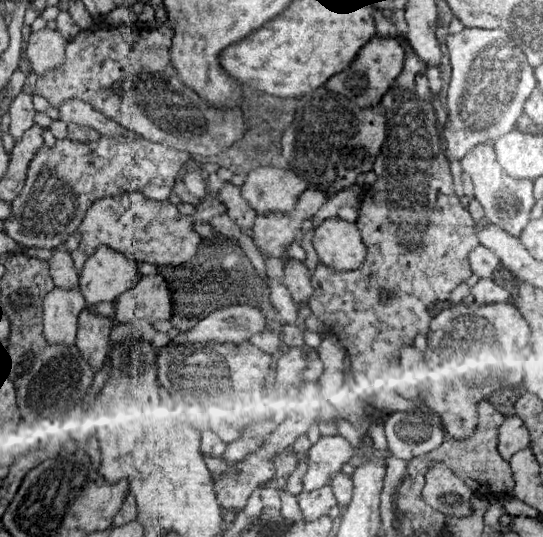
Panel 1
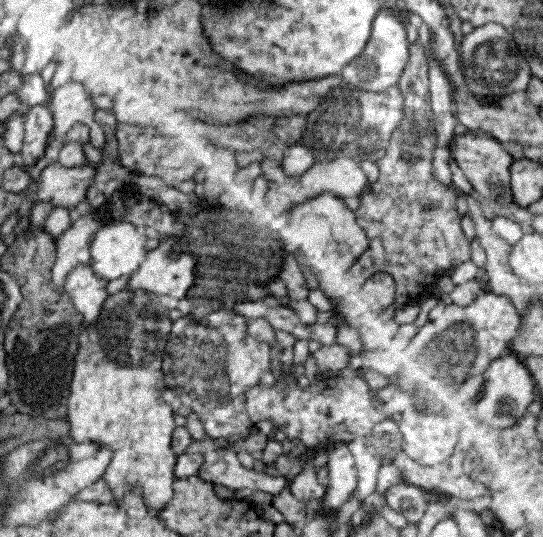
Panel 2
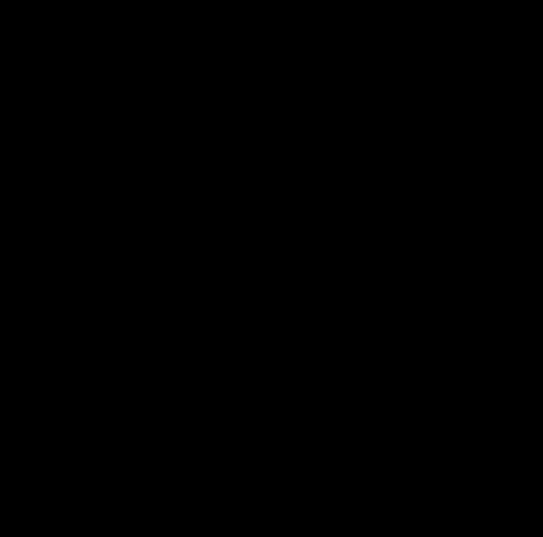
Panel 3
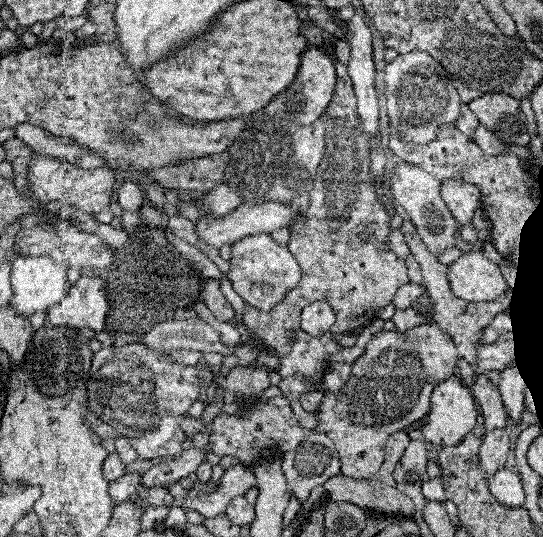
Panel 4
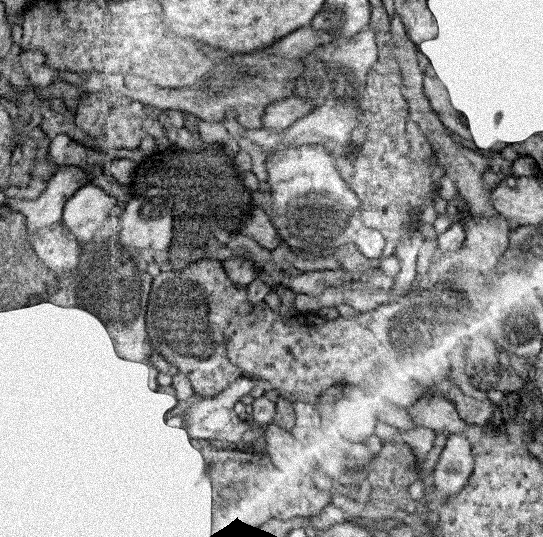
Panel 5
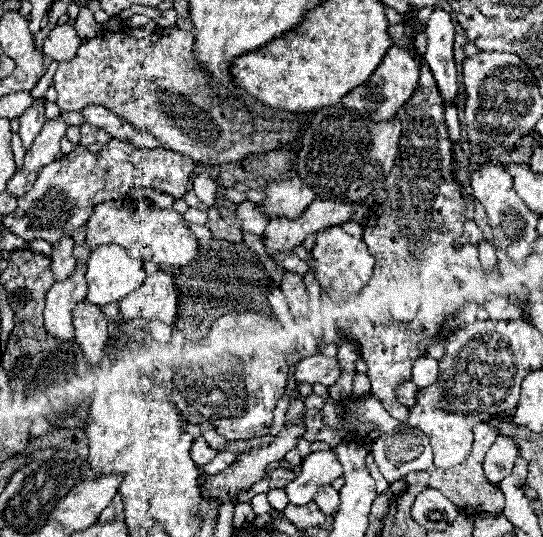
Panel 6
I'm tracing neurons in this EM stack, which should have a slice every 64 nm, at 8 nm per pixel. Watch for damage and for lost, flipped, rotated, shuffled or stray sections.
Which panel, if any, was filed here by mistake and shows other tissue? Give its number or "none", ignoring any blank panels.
none

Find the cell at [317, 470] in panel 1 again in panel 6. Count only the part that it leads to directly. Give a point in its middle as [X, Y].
[321, 469]

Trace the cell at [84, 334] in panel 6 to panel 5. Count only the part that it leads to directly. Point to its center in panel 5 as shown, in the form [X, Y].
[54, 245]

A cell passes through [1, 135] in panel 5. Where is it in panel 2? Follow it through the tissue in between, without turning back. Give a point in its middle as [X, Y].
[38, 119]

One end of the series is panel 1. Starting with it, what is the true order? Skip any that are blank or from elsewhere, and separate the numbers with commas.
1, 6, 4, 2, 5

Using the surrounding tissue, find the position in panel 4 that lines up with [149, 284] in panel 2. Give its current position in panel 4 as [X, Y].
[71, 313]

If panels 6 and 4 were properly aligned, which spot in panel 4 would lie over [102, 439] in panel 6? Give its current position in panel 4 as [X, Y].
[14, 457]

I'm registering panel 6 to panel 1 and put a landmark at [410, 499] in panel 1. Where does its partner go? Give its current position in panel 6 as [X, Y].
[396, 518]

